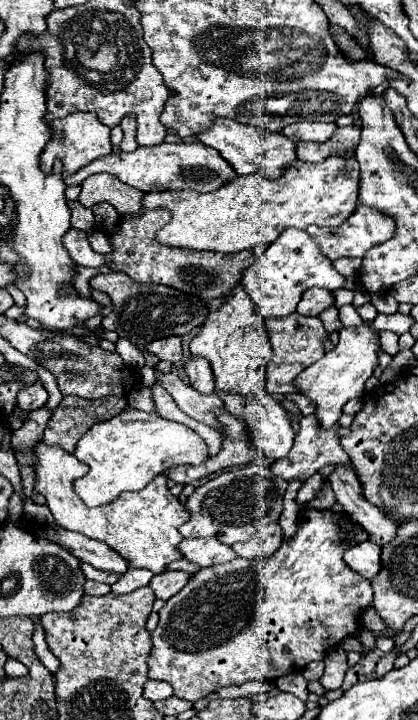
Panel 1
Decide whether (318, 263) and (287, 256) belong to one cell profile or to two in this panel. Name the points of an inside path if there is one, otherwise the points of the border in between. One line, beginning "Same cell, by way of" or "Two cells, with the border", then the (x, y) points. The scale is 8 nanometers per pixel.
Same cell, by way of (302, 261)

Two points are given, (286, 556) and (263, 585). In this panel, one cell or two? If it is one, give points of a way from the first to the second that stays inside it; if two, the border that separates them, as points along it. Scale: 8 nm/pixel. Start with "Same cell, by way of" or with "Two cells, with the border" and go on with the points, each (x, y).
Same cell, by way of (271, 569)

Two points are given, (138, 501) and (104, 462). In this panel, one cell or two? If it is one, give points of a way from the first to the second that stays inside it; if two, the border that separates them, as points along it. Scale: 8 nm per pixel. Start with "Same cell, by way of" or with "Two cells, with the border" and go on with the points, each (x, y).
Two cells, with the border (104, 504), (109, 504), (112, 500), (116, 500), (124, 492), (142, 490), (154, 477)

